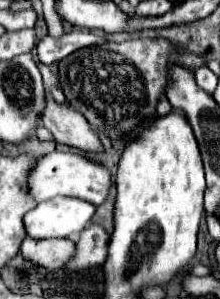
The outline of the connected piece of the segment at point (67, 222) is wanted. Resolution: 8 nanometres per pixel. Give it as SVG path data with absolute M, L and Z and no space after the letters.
M55 197L39 203L25 217L27 237L53 239L83 231L95 213L95 205L71 197Z

